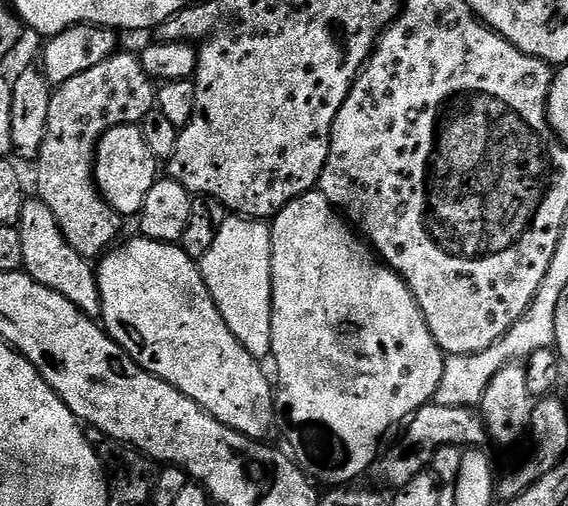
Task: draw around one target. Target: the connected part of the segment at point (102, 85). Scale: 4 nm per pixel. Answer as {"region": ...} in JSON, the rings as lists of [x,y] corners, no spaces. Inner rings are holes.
{"region":[[[136,53],[112,54],[103,64],[95,64],[95,68],[87,68],[87,72],[79,72],[79,76],[71,76],[63,85],[56,87],[51,96],[51,109],[47,111],[47,136],[43,140],[43,148],[37,153],[37,190],[36,197],[55,212],[59,220],[59,228],[71,248],[85,258],[97,260],[102,257],[122,237],[122,215],[111,209],[101,195],[101,189],[93,179],[93,162],[97,159],[97,145],[108,130],[116,126],[136,126],[141,123],[147,112],[155,109],[155,82],[145,71],[145,65]]]}

